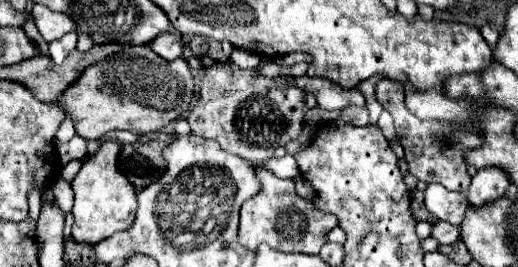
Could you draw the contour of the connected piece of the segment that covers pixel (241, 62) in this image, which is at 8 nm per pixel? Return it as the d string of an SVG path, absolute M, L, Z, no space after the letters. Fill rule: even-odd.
M235 49L233 55L231 55L231 61L241 67L241 69L247 69L251 67L251 53L249 51L243 51L243 49Z

